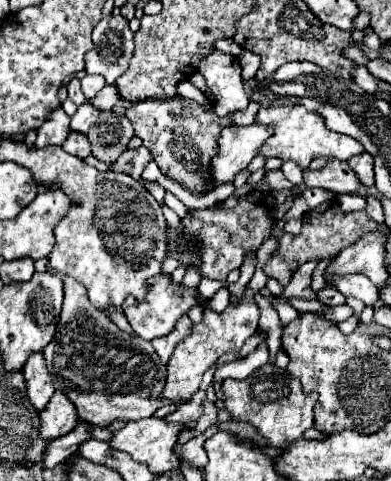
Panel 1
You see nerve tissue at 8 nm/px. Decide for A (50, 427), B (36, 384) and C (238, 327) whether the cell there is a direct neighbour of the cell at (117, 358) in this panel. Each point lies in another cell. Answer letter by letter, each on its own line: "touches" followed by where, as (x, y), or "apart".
A: touches (71, 403)
B: touches (48, 371)
C: touches (164, 385)

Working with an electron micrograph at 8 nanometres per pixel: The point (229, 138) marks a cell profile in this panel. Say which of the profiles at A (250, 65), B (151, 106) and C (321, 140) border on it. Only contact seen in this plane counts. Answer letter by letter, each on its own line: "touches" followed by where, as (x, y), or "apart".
A: apart
B: touches (216, 153)
C: touches (268, 137)

